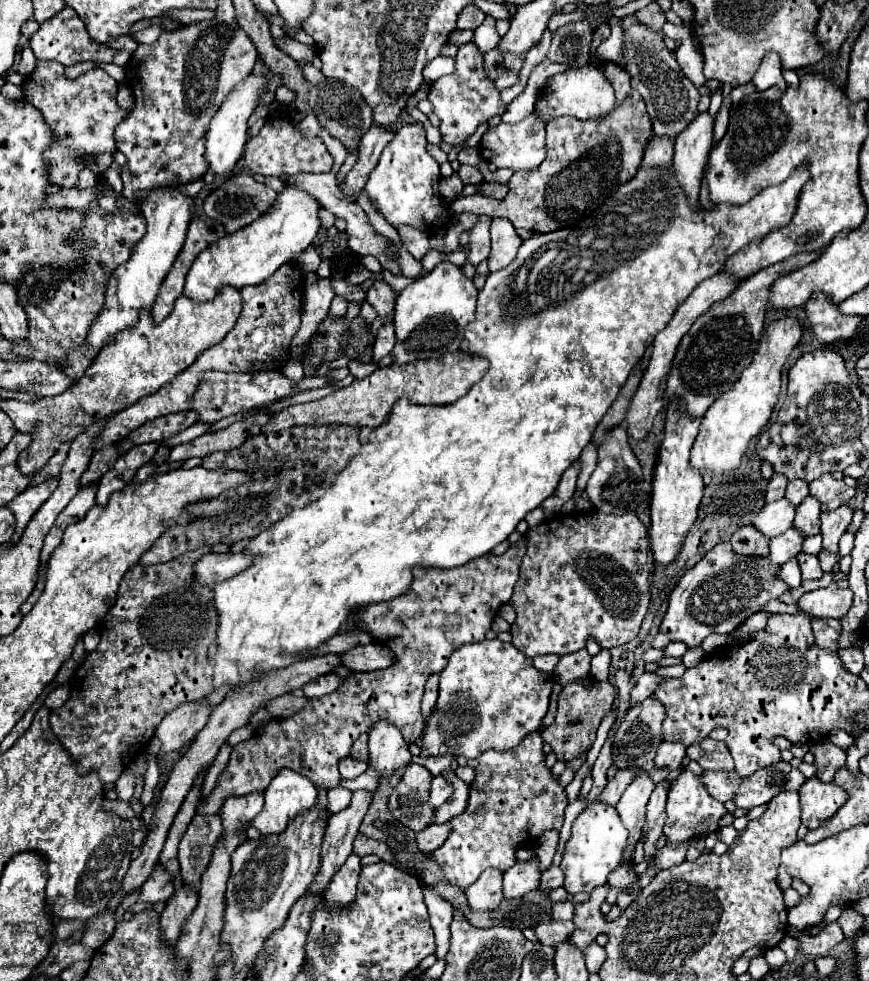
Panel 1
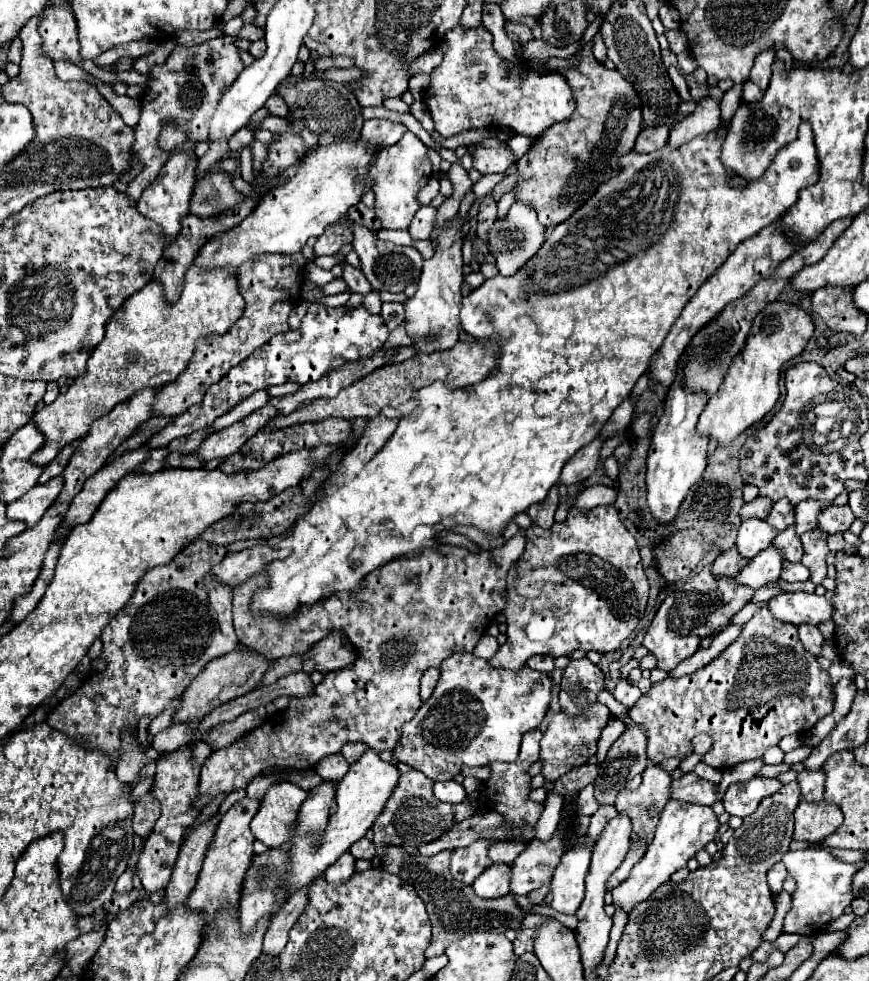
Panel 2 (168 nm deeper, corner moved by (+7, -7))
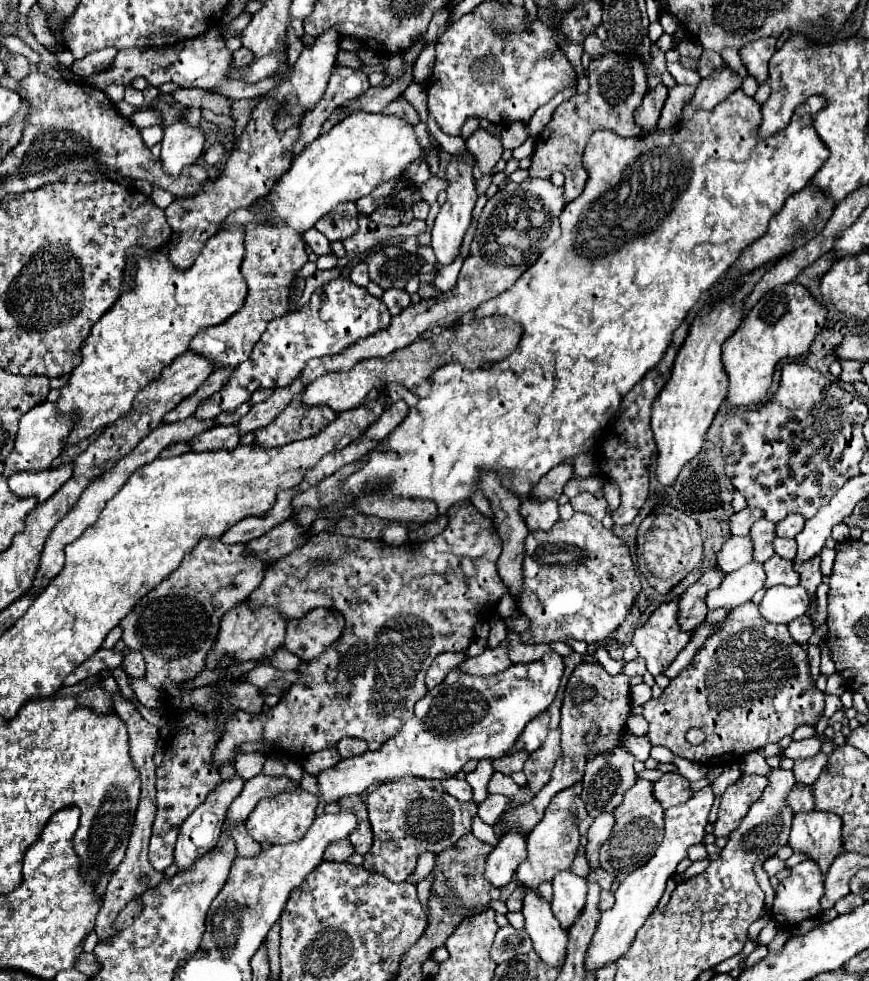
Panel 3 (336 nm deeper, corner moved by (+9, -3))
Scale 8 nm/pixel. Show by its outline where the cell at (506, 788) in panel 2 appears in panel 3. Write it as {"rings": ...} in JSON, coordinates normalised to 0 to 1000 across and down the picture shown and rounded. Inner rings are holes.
{"rings":[[[625,726],[625,728],[620,728],[618,732],[613,732],[613,734],[604,740],[604,744],[602,744],[602,748],[600,748],[602,765],[604,765],[606,769],[611,769],[611,767],[616,767],[618,762],[623,762],[623,758],[625,758],[627,752],[629,752],[629,746],[632,746],[632,726]]]}

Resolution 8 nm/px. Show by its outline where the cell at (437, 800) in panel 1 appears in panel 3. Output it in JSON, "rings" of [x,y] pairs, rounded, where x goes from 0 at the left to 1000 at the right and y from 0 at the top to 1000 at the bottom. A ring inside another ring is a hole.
{"rings":[[[512,793],[512,795],[507,795],[507,801],[514,809],[524,811],[526,815],[542,815],[542,801],[535,795]]]}

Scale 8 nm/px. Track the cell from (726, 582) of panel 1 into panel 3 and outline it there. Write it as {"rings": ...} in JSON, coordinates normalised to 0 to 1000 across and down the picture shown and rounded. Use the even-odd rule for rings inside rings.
{"rings":[[[781,608],[758,616],[758,620],[749,626],[742,638],[733,640],[728,646],[728,659],[733,661],[735,669],[742,671],[745,683],[751,689],[763,687],[793,654],[795,644],[788,644],[779,632]]]}

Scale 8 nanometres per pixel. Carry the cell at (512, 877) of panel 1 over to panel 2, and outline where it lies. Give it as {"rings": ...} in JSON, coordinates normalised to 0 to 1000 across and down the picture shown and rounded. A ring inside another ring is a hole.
{"rings":[[[648,826],[643,844],[639,846],[636,854],[632,858],[611,856],[604,866],[593,875],[590,879],[590,895],[588,895],[588,909],[590,911],[609,911],[616,905],[623,905],[625,901],[632,901],[636,895],[636,887],[641,885],[646,873],[650,871],[648,850],[650,850],[650,838],[657,836],[657,832]]]}

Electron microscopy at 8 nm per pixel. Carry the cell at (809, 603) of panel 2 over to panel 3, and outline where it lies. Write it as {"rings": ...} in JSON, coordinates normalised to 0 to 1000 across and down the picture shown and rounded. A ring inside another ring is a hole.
{"rings":[[[890,597],[880,603],[873,624],[883,634],[908,636],[931,622],[931,606],[924,597]]]}

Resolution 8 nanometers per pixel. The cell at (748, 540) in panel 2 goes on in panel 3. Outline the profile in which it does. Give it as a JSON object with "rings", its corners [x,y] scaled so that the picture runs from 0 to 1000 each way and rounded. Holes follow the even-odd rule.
{"rings":[[[862,544],[860,546],[841,546],[832,555],[830,563],[825,565],[825,577],[837,585],[857,577],[864,571],[867,571],[867,550]]]}

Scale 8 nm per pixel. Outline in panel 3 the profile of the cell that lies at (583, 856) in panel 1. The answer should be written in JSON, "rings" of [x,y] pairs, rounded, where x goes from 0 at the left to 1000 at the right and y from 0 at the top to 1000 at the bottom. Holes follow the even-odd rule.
{"rings":[[[657,887],[641,889],[636,895],[636,909],[639,909],[634,917],[636,932],[648,946],[655,946],[673,924],[675,911],[673,895],[659,891]]]}

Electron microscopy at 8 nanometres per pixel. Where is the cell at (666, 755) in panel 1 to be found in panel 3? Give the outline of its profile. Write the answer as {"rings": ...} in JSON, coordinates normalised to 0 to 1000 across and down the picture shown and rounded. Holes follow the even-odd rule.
{"rings":[[[733,793],[731,801],[719,807],[717,818],[708,824],[705,830],[708,830],[705,850],[692,862],[692,873],[689,873],[689,883],[710,895],[703,907],[708,907],[722,891],[740,883],[763,856],[763,824],[751,811],[751,797]]]}

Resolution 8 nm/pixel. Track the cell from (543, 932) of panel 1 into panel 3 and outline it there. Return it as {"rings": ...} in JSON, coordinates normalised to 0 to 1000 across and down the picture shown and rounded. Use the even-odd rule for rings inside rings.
{"rings":[[[581,944],[570,952],[570,960],[565,966],[565,977],[577,983],[595,972],[606,972],[611,968],[611,958],[604,948],[593,948],[590,944]]]}

